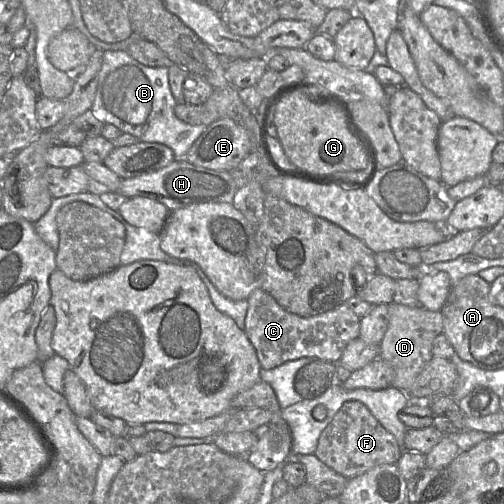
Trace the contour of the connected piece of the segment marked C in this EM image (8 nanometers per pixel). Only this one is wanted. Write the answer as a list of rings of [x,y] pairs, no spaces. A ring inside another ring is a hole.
[[[262,289],[254,290],[247,301],[244,332],[255,348],[262,370],[303,357],[338,363],[347,345],[359,337],[361,318],[345,304],[325,313],[302,317],[285,310]]]

